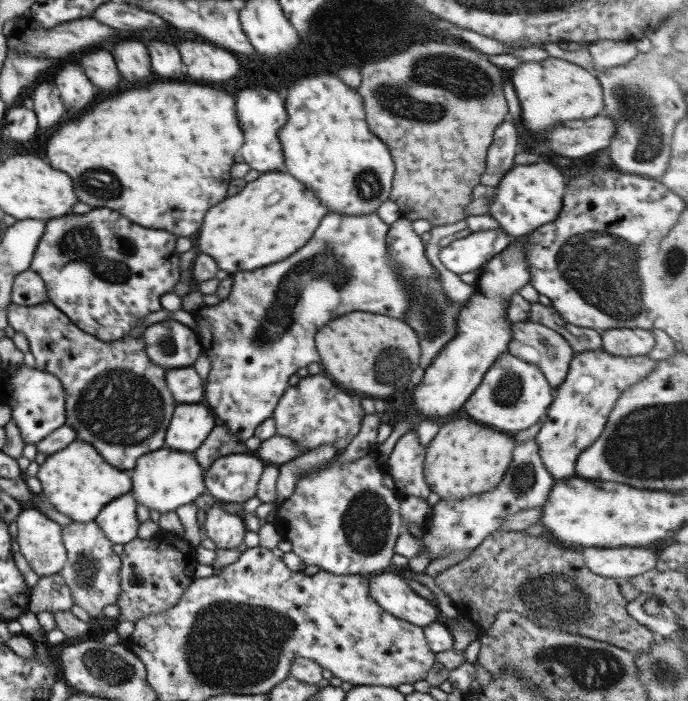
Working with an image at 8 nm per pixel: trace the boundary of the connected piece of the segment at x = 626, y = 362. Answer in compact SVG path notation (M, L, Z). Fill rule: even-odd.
M603 349L574 353L565 378L553 390L545 420L534 437L538 455L551 478L573 477L577 455L597 440L619 395L645 378L657 363L647 355L611 356Z

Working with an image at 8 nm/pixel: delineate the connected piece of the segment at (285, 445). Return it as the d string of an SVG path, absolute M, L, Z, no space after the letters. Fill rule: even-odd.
M271 435L260 441L252 454L264 464L280 465L303 454L302 448L290 438L281 435Z

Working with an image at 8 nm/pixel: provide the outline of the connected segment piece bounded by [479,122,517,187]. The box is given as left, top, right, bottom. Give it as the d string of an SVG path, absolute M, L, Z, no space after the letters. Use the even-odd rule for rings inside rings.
M501 122L495 128L493 144L487 148L487 164L479 184L495 187L499 179L511 168L517 147L517 130L509 122Z

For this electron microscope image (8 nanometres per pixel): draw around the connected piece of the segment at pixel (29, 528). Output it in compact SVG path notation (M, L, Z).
M36 509L21 510L13 521L11 530L14 540L19 546L18 552L38 577L56 576L65 564L66 551L61 541L61 529L61 526Z

